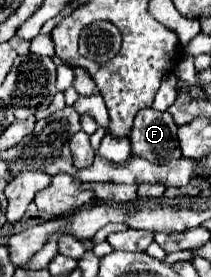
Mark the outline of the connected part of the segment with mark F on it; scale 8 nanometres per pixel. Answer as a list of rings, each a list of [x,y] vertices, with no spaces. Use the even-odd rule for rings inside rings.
[[[144,108],[136,114],[132,128],[132,154],[160,164],[182,156],[176,124],[168,112]]]

